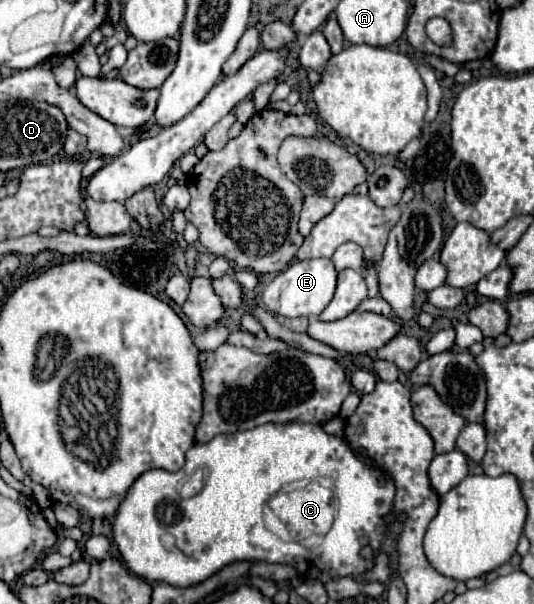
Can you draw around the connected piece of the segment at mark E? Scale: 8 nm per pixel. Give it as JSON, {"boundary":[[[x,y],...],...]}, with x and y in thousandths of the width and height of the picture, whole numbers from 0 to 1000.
{"boundary":[[[620,429],[552,432],[496,475],[493,502],[515,522],[590,528],[609,512],[609,505],[616,505],[616,498],[624,495],[627,465],[631,465],[631,449]]]}

